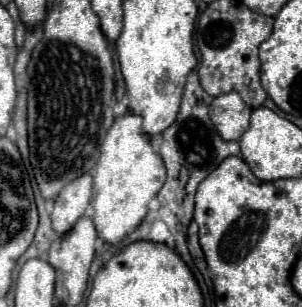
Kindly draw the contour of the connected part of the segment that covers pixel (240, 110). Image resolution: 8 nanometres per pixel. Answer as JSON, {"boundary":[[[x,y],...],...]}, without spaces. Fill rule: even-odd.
{"boundary":[[[236,91],[214,97],[210,105],[210,119],[220,137],[226,141],[238,141],[242,137],[242,133],[250,125],[250,113],[252,109],[246,107],[246,103]]]}

